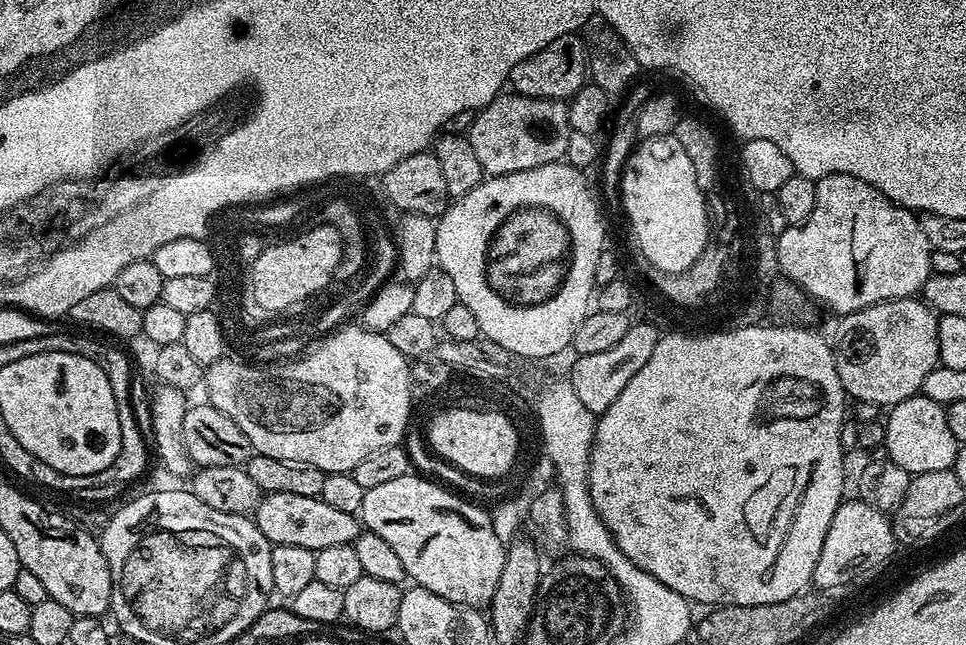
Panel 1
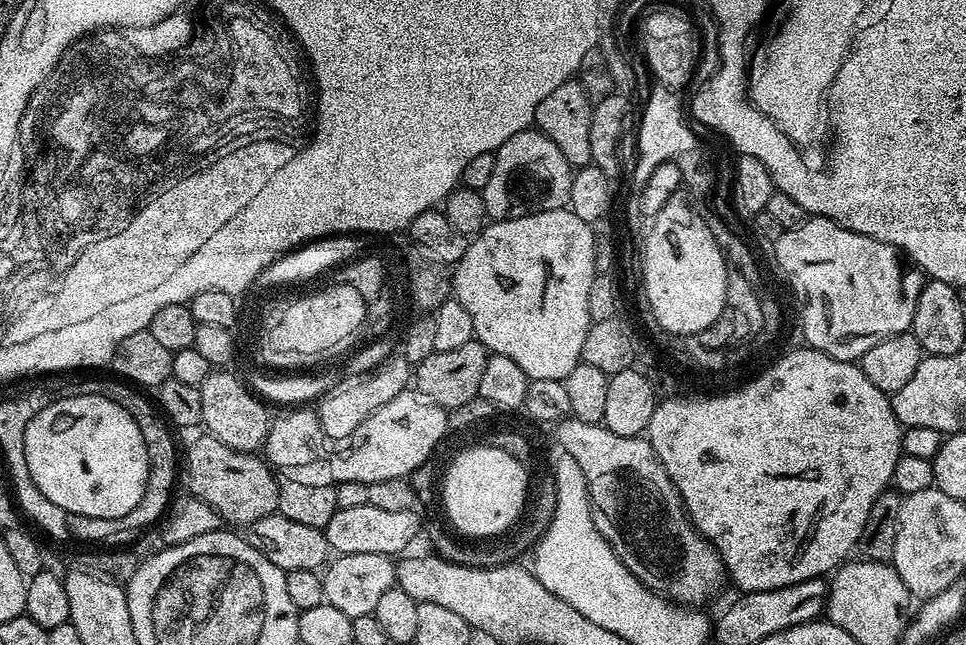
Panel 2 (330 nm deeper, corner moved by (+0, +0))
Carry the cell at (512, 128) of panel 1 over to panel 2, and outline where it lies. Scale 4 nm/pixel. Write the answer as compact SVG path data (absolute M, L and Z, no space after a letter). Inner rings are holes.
M539 130L519 132L502 142L495 153L494 171L482 190L489 221L522 218L526 214L562 208L569 203L574 169L546 134Z

